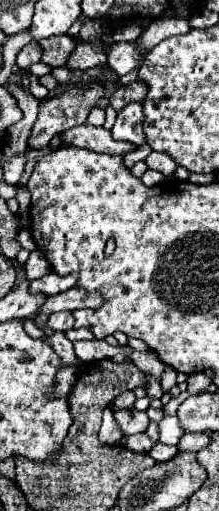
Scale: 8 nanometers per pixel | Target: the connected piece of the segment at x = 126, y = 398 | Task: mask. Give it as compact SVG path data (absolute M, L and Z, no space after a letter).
M125 391L115 398L115 400L110 404L110 408L113 411L132 408L134 406L135 400L136 397L133 391Z

